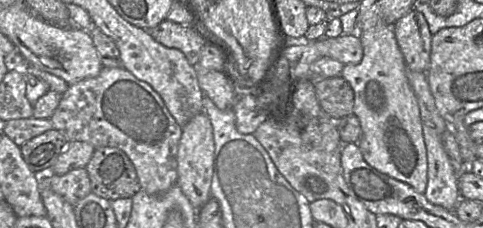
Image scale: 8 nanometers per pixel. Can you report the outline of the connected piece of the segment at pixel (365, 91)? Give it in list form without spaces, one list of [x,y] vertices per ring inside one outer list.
[[[394,25],[360,31],[358,36],[363,58],[358,64],[344,65],[340,73],[354,91],[353,114],[361,126],[357,145],[371,167],[424,194],[428,162],[420,108],[406,77],[406,65],[397,44]]]

